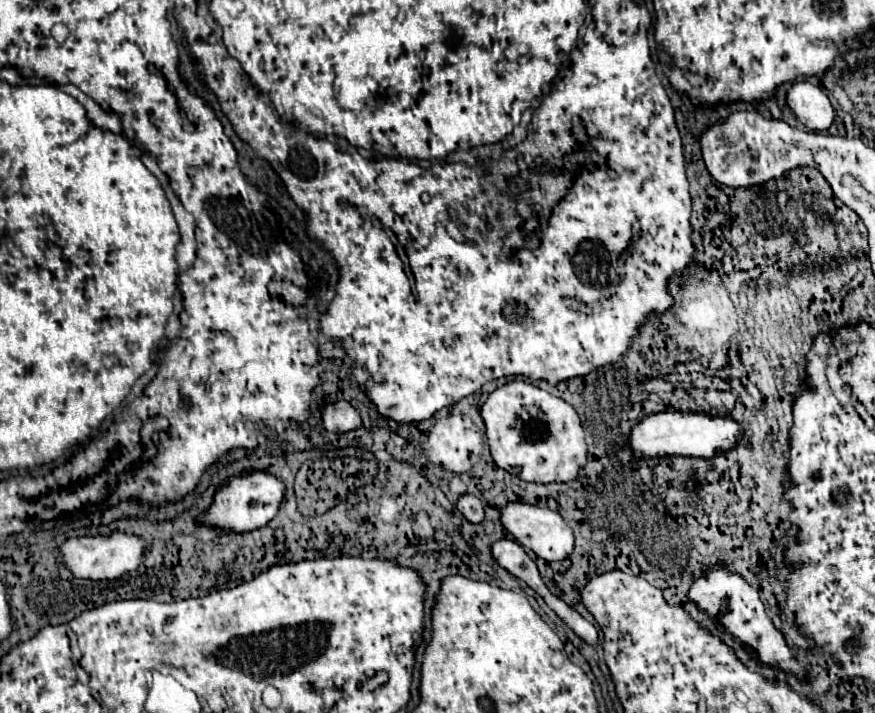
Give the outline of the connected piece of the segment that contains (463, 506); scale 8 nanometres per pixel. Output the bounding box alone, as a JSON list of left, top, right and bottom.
[456,495,484,523]

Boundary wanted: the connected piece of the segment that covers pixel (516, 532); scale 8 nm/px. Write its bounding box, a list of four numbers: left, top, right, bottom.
[500,503,574,561]

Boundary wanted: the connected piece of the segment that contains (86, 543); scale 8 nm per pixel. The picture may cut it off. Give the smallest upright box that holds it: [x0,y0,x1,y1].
[60,533,144,579]

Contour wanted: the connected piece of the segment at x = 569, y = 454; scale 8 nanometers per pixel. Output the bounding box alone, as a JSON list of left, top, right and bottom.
[480,381,586,483]

